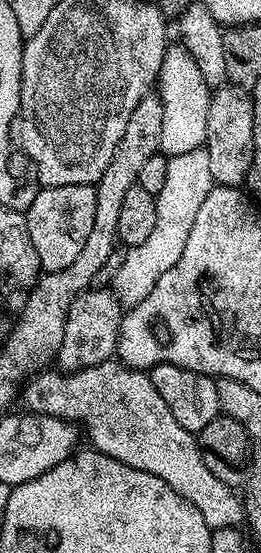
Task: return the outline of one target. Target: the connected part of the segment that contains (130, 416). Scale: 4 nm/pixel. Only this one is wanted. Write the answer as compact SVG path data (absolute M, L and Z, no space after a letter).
M112 358L101 362L97 366L89 366L88 368L82 368L80 372L69 372L64 374L62 371L54 370L44 370L31 377L27 381L25 387L21 392L21 400L24 400L26 411L36 412L42 416L52 416L53 418L61 418L62 420L70 420L72 424L78 426L80 429L83 428L87 431L87 440L94 451L105 454L109 458L114 460L120 460L125 462L125 466L129 466L133 470L141 470L142 472L148 472L153 474L157 478L161 478L161 482L165 482L173 490L177 490L177 494L181 494L181 498L185 498L193 506L197 506L197 511L200 512L201 518L205 518L205 522L213 530L217 528L230 528L232 526L242 525L242 520L244 523L245 512L243 516L243 504L239 501L240 493L236 489L230 488L225 482L221 482L221 478L215 477L214 474L209 471L209 466L205 466L205 458L201 454L199 449L199 442L196 433L185 430L185 426L181 426L181 422L177 422L177 418L173 418L173 413L169 411L169 406L165 406L165 402L161 399L161 394L157 394L157 390L153 387L153 382L151 381L150 375L146 371L140 370L138 368L129 368L126 364L120 362L118 359Z

